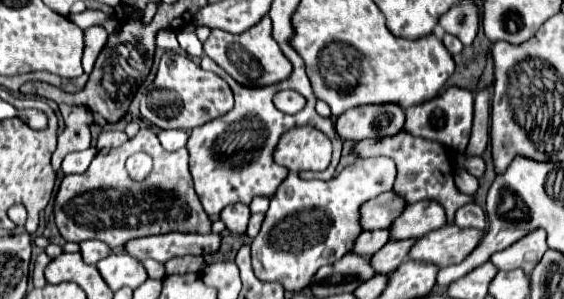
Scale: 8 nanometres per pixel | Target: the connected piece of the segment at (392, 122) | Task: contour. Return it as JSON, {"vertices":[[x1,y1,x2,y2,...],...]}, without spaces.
{"vertices":[[383,104,383,106,359,106,359,108,353,108,353,110,347,110,345,114,341,114,337,118,337,134,343,138,343,140,365,140,365,138,379,138,381,132,383,136,393,136,397,132,401,132,403,128,403,122,405,122,405,112,395,106,395,104]]}

